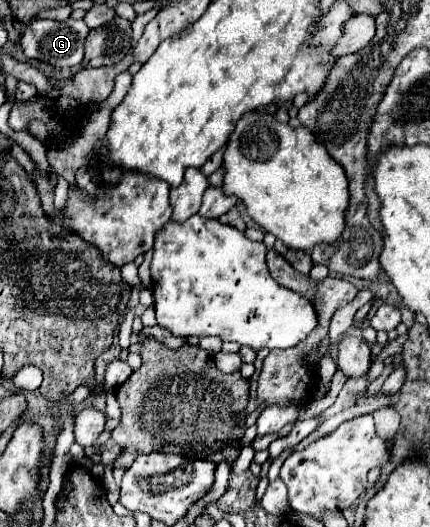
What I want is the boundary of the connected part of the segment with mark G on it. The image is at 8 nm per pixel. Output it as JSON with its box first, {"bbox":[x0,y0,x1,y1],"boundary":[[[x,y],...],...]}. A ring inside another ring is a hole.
{"bbox":[21,17,89,67],"boundary":[[[69,17],[65,21],[33,19],[21,35],[21,49],[29,59],[39,59],[39,61],[45,61],[45,63],[57,65],[57,67],[73,67],[83,61],[87,35],[89,35],[89,27],[85,25],[85,21],[77,21],[73,17]]]}

